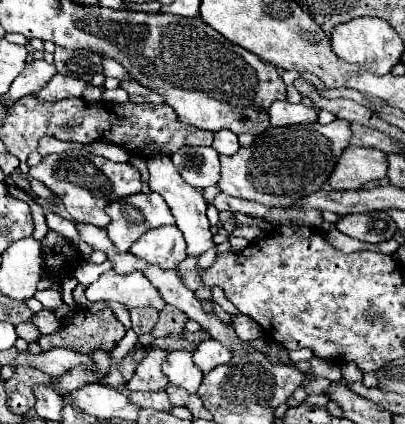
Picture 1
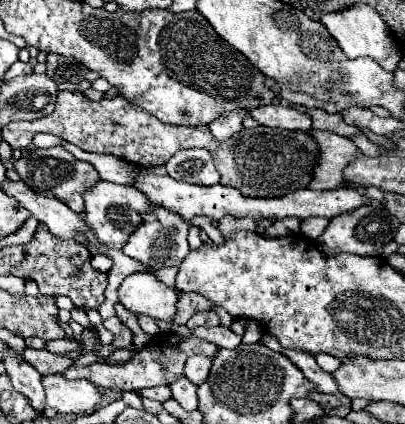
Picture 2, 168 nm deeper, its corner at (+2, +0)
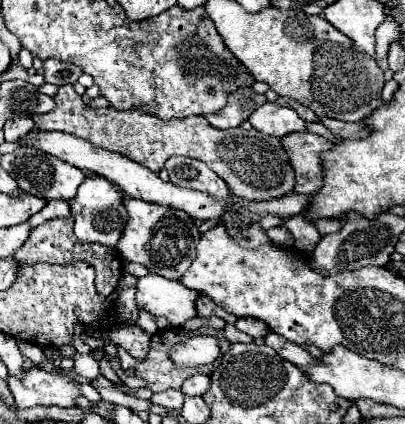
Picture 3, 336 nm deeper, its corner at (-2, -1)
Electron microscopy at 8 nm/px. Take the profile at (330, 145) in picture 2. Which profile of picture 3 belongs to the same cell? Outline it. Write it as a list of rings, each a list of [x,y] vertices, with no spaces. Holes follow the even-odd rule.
[[[308,131],[288,133],[284,139],[280,139],[280,143],[286,149],[290,165],[294,167],[294,175],[296,175],[296,185],[292,193],[310,195],[308,187],[322,185],[320,153],[332,149],[332,143]]]

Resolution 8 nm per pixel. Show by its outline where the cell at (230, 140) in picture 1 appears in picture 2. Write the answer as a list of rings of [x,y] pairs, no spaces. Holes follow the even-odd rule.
[[[228,112],[220,118],[216,118],[208,128],[212,132],[212,136],[218,142],[224,142],[228,138],[232,138],[234,134],[238,134],[242,130],[242,120],[244,120],[246,112]]]

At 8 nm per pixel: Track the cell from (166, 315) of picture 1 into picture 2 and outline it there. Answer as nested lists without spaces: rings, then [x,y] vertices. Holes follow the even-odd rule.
[[[188,292],[188,294],[180,294],[178,304],[176,304],[176,314],[172,316],[172,322],[176,324],[186,324],[196,312],[200,310],[212,310],[212,302],[204,300],[204,296]]]

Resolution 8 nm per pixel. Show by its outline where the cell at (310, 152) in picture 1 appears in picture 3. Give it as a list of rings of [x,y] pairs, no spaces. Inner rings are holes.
[[[64,85],[56,91],[56,107],[44,115],[32,117],[36,129],[42,131],[64,131],[76,137],[90,141],[106,151],[124,155],[152,173],[160,173],[164,163],[172,155],[192,157],[204,161],[220,179],[226,181],[232,195],[244,197],[248,201],[270,201],[292,193],[294,189],[294,173],[292,165],[288,165],[288,157],[278,137],[268,137],[258,133],[256,129],[244,131],[236,129],[216,129],[206,117],[186,117],[186,119],[158,119],[154,115],[146,115],[142,111],[112,111],[90,109],[74,91],[72,85]]]

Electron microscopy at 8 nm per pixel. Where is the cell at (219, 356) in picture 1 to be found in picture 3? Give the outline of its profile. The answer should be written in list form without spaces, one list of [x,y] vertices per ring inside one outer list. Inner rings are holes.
[[[198,373],[198,375],[190,377],[190,379],[186,379],[186,381],[182,383],[180,391],[182,391],[184,395],[188,395],[188,397],[202,397],[202,395],[208,391],[208,387],[210,387],[210,377]]]

